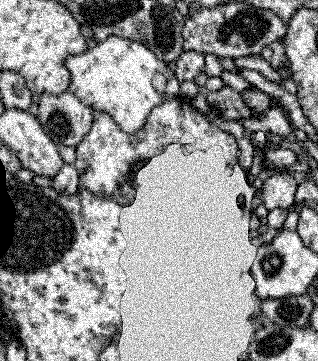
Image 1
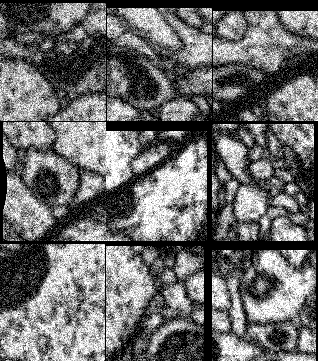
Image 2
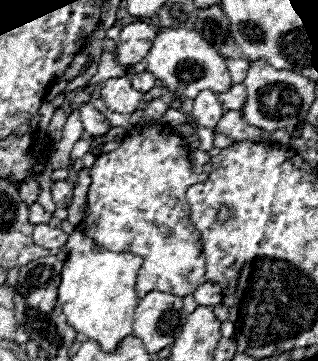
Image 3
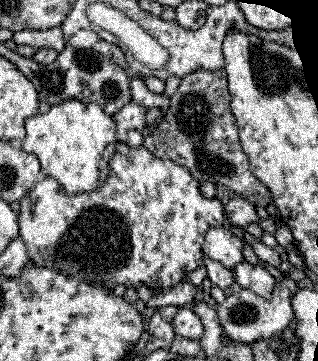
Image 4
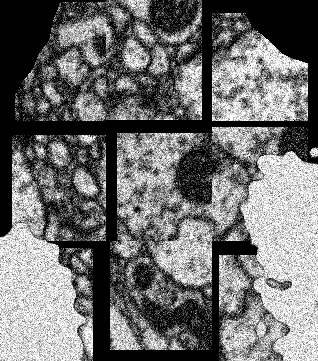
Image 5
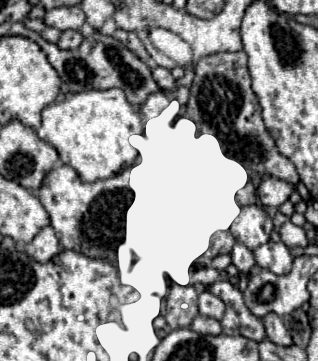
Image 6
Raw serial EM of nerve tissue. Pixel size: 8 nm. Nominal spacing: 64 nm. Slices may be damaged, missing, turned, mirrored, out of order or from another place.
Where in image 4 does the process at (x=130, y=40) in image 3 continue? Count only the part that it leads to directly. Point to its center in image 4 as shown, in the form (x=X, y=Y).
(x=255, y=278)

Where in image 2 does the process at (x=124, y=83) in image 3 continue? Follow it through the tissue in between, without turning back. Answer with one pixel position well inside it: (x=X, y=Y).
(x=251, y=201)

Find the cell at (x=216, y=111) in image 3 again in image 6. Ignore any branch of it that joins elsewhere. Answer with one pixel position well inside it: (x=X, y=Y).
(x=211, y=306)

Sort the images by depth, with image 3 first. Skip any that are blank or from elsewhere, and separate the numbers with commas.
3, 1, 2, 5, 4, 6

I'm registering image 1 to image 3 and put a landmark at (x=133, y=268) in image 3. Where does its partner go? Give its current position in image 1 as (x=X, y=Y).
(x=123, y=118)

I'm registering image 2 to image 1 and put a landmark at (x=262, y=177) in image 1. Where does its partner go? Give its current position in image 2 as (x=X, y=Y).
(x=233, y=189)

